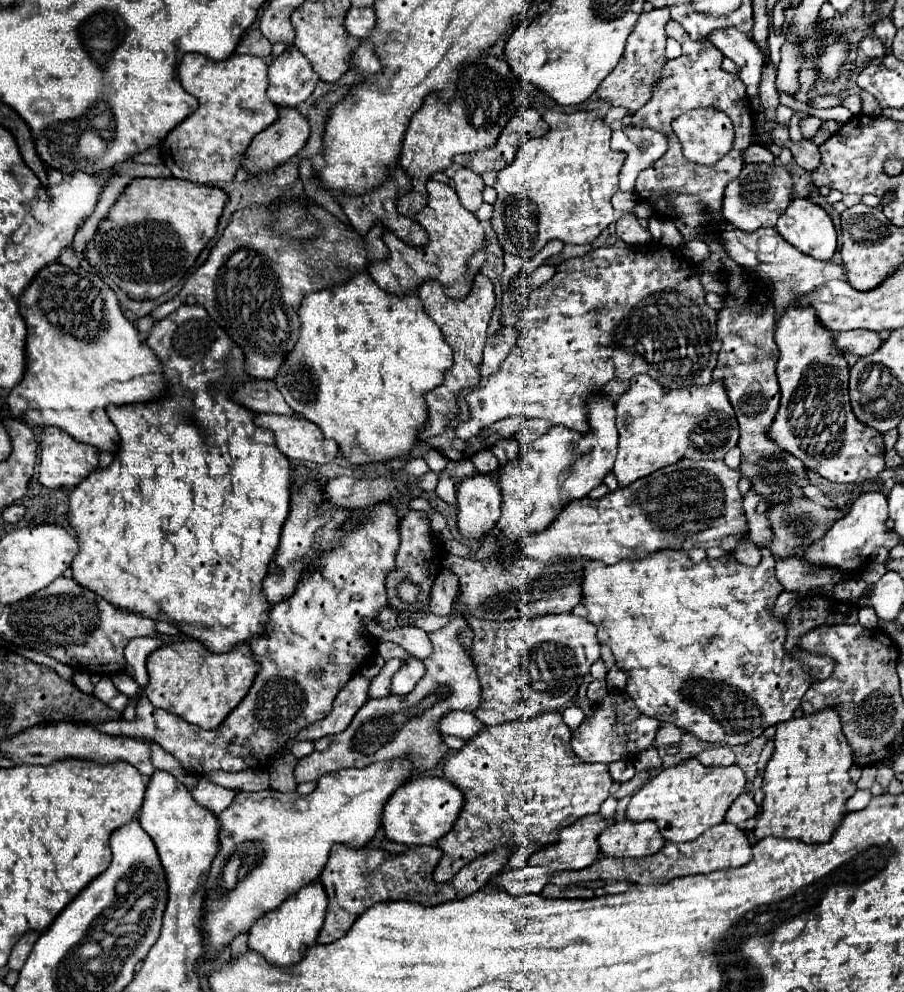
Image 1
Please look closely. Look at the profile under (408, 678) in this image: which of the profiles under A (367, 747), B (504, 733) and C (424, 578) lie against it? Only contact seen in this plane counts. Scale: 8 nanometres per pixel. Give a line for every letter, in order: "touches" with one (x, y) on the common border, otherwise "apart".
A: touches (416, 682)
B: apart
C: apart

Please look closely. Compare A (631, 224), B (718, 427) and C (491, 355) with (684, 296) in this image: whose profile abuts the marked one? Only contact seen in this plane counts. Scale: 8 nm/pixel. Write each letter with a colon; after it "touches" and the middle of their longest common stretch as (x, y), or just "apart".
A: touches (640, 244)
B: touches (661, 384)
C: touches (507, 355)

